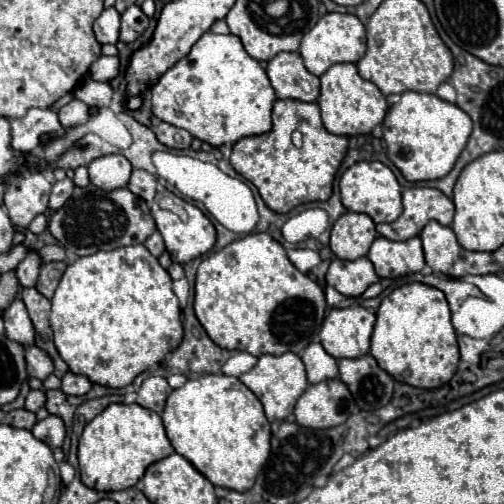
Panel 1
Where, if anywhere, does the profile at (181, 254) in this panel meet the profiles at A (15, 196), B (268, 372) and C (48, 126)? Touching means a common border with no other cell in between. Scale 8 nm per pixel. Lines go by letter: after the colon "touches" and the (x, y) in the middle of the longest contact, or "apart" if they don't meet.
A: apart
B: apart
C: apart

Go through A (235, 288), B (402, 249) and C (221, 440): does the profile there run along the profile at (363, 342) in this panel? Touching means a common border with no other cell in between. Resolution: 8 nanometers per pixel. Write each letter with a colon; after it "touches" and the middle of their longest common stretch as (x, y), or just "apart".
A: touches (321, 324)
B: apart
C: apart

